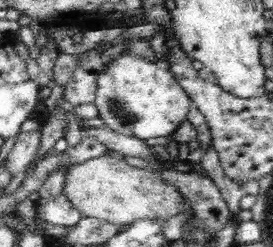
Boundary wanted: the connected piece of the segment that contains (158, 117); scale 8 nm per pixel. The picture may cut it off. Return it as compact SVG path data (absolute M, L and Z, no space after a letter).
M125 56L111 60L99 73L95 102L99 118L110 130L139 140L171 138L188 118L191 97L178 83L177 77L165 62L147 60L143 56Z

